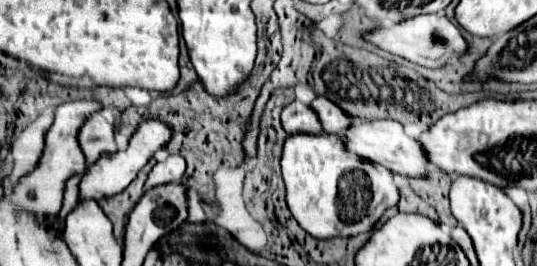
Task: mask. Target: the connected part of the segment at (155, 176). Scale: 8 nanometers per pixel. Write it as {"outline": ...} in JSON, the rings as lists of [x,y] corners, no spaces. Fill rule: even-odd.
{"outline":[[[168,155],[164,159],[160,159],[154,169],[148,173],[146,185],[144,187],[156,187],[156,185],[166,185],[172,181],[180,181],[184,175],[186,163],[180,155]]]}

